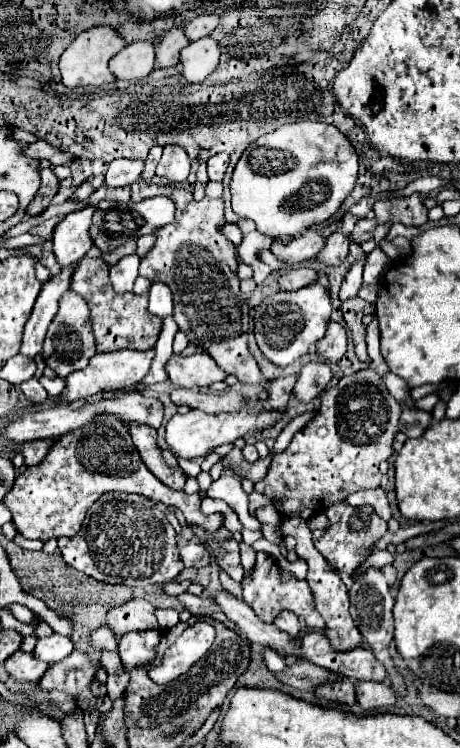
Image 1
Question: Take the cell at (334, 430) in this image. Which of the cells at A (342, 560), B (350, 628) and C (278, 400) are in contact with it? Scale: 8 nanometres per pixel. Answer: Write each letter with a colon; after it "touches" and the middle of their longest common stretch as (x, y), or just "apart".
A: touches (333, 503)
B: touches (295, 516)
C: apart

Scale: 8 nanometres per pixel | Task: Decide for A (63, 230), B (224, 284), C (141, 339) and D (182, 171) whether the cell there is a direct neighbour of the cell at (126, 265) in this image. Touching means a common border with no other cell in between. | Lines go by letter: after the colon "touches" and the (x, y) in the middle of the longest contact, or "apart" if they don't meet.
A: apart
B: touches (138, 266)
C: touches (113, 286)
D: apart

